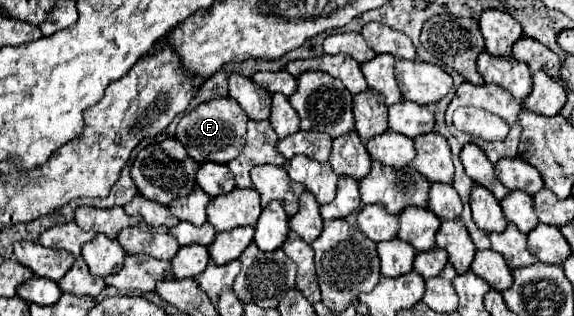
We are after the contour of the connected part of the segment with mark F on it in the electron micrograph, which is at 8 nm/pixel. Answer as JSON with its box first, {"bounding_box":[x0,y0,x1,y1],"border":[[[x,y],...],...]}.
{"bounding_box":[177,98,247,164],"border":[[[215,98],[209,102],[199,104],[195,110],[185,114],[177,124],[177,140],[187,148],[189,156],[197,162],[221,162],[227,164],[229,160],[237,158],[245,144],[245,126],[247,114],[241,110],[233,98]]]}

